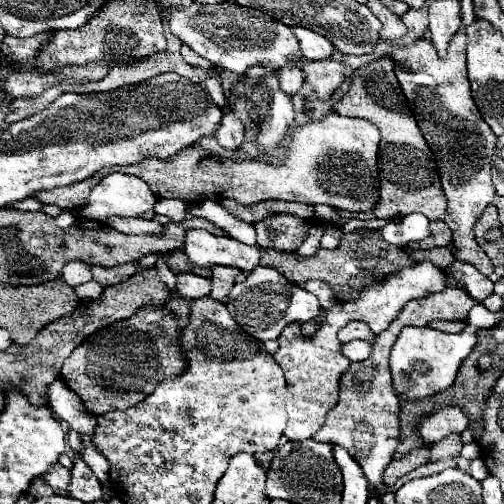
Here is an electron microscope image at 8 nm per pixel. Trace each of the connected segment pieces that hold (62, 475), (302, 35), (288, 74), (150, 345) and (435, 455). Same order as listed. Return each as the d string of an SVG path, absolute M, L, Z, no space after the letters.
M60 463L52 467L48 473L44 473L46 483L54 489L56 495L62 495L62 497L68 497L68 477L70 477L70 471L64 469Z
M294 27L292 31L298 37L302 53L304 53L306 59L322 61L322 59L328 59L332 55L334 45L326 37L320 37L318 33L314 33L310 29L304 29L304 27Z
M284 67L284 71L278 75L278 79L280 79L280 85L284 87L284 93L288 93L290 97L300 91L302 81L304 81L302 73L294 67Z
M148 305L148 307L138 309L136 315L132 315L130 319L118 321L118 323L90 335L64 361L60 375L62 375L62 381L80 395L82 403L86 405L86 409L90 413L102 415L112 409L126 409L126 407L132 407L132 405L144 401L160 381L180 375L184 367L186 367L186 361L180 351L180 327L176 323L176 317L168 309L158 309L154 313L154 307Z
M452 433L436 443L430 445L430 461L440 461L446 457L460 457L460 449L462 449L462 439L458 433Z

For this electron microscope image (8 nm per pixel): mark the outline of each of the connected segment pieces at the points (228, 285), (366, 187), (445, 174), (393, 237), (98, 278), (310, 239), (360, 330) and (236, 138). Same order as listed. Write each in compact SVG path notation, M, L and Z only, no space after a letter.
M212 265L212 291L210 291L210 297L222 301L222 303L228 303L228 293L234 285L234 279L242 273L240 269L234 269L234 267L224 267L224 265Z
M328 113L324 121L306 123L292 133L288 159L282 165L266 165L260 161L232 161L212 155L202 147L188 147L168 161L148 159L144 163L118 169L104 167L102 171L94 173L94 177L88 177L76 185L40 191L36 193L36 199L40 199L42 203L58 205L62 209L80 209L86 205L94 185L98 185L98 181L106 175L118 171L136 175L146 181L158 199L180 199L186 205L206 199L234 199L240 201L240 205L256 205L260 201L282 199L308 205L324 203L342 211L372 211L380 199L378 145L380 133L370 121Z
M458 31L450 41L446 57L438 57L428 39L420 39L410 47L396 47L392 51L394 71L400 87L414 111L418 127L428 141L442 181L448 209L444 223L452 229L452 251L460 261L468 261L478 267L480 273L492 275L494 265L474 239L474 223L480 213L492 203L496 191L492 183L492 155L496 147L496 135L488 129L488 123L480 117L466 75L466 33Z
M410 213L398 223L390 221L382 229L382 237L386 243L392 243L396 247L406 247L412 241L422 241L430 233L430 221L422 213Z
M126 263L126 265L116 265L116 267L94 267L92 269L92 279L96 283L100 283L102 287L110 287L110 285L118 285L126 279L130 279L136 271L134 263Z
M311 225L305 242L295 251L300 256L312 256L320 249L320 240L323 235L321 226Z
M350 321L348 325L344 325L340 331L338 331L338 339L342 343L348 343L352 339L366 339L366 341L374 341L372 337L376 337L370 327L364 323L364 321Z
M224 111L220 129L216 131L216 139L222 147L226 147L230 151L238 151L242 147L242 143L244 143L244 125L232 111Z

